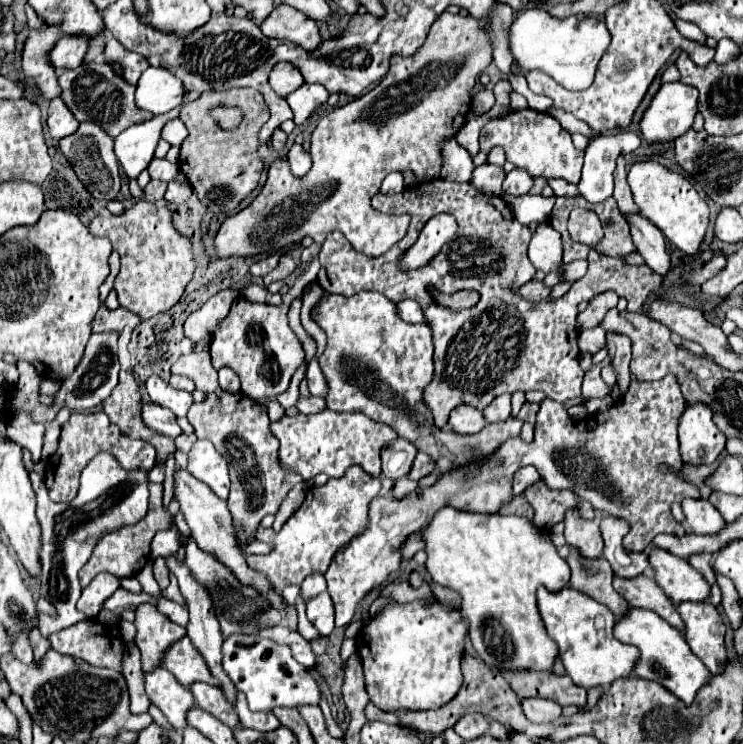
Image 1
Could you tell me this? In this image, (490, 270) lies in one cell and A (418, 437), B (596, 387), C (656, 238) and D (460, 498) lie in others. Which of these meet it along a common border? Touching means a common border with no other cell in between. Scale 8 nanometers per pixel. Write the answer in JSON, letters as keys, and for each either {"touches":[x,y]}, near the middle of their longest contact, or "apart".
{"A":{"touches":[431,380]},"B":{"touches":[581,383]},"C":{"touches":[653,269]},"D":{"touches":[554,399]}}

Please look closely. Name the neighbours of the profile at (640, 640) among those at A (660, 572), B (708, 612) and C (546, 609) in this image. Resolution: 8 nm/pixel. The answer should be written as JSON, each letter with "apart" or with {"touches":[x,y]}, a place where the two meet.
{"A":"apart","B":{"touches":[695,654]},"C":{"touches":[626,643]}}

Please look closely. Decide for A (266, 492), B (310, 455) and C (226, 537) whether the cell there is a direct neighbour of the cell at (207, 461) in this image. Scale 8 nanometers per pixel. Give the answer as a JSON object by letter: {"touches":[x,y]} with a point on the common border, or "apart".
{"A":{"touches":[224,458]},"B":"apart","C":{"touches":[205,485]}}

